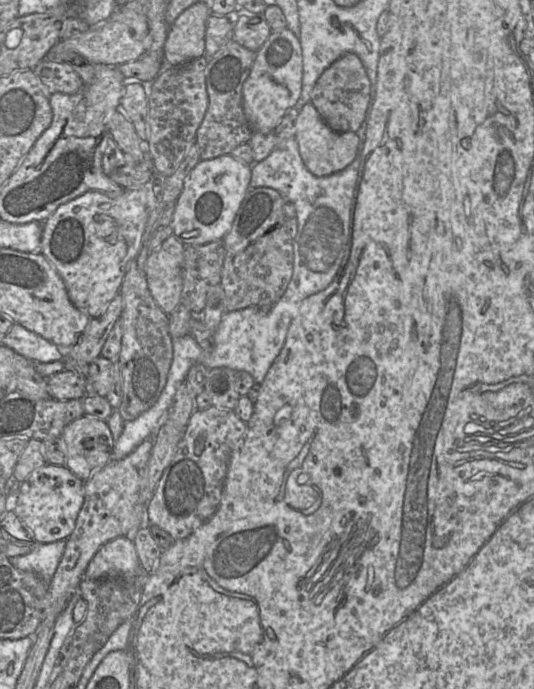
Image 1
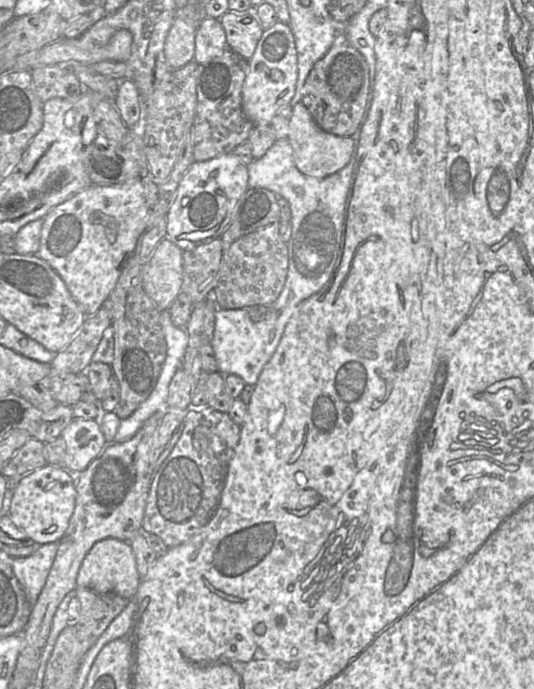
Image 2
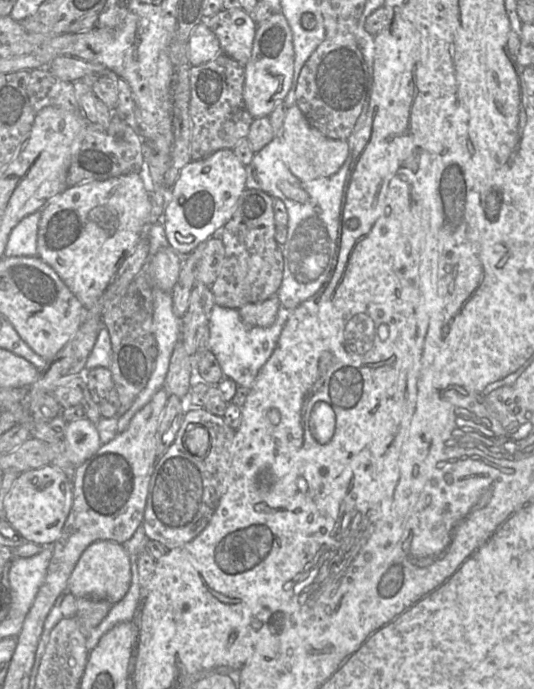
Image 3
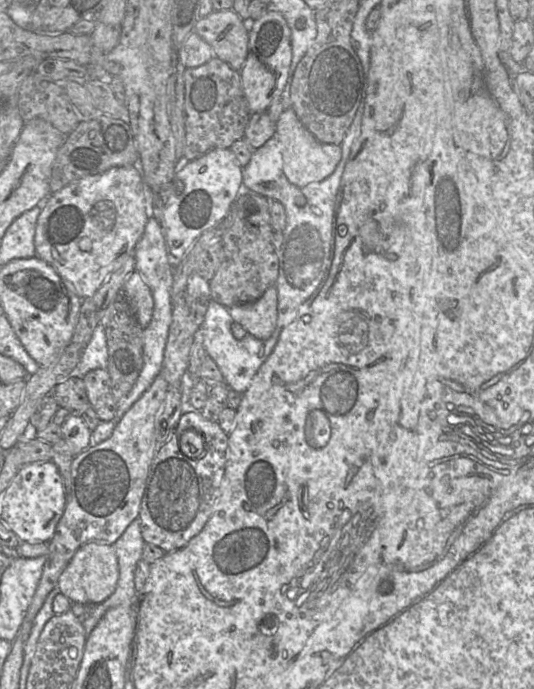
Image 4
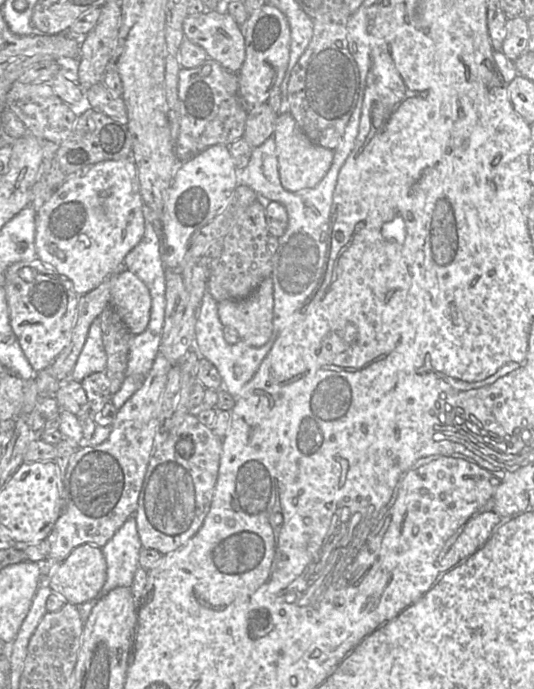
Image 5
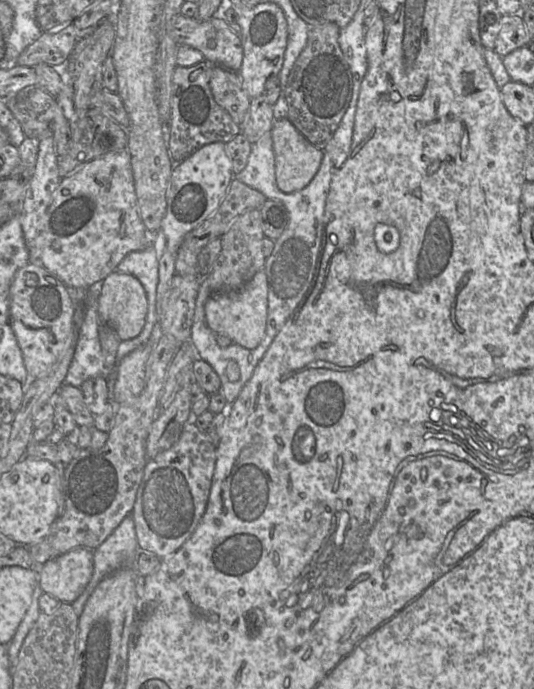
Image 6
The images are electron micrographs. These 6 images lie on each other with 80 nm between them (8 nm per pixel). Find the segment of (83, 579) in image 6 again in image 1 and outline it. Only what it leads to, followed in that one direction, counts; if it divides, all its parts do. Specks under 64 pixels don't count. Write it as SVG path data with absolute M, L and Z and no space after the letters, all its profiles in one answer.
M115 538L103 545L89 562L83 579L137 576L143 572L133 540Z

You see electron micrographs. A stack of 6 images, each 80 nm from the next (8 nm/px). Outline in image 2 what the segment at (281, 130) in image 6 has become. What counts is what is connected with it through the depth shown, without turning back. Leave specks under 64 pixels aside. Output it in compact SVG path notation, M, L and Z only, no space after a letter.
M301 102L293 106L288 140L293 149L296 167L301 173L315 178L332 175L346 166L355 156L356 141L352 137L341 137L323 131Z

